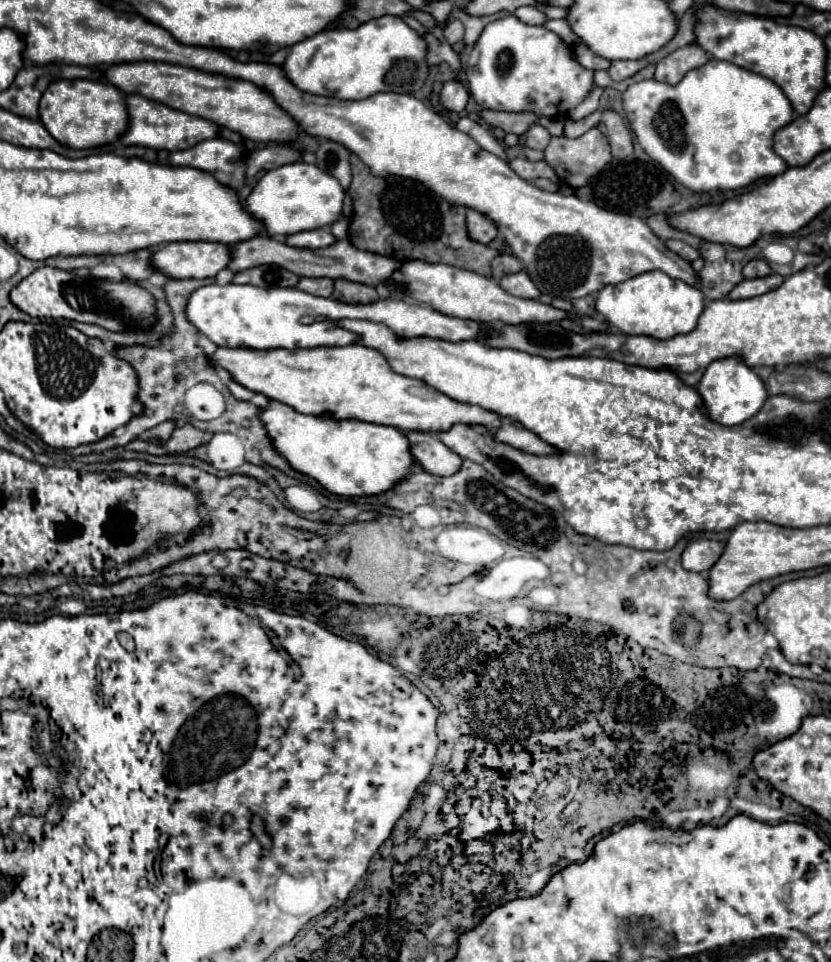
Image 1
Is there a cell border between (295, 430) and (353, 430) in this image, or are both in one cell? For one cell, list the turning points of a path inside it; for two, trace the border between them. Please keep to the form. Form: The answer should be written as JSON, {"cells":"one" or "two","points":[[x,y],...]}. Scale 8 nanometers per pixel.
{"cells":"one","points":[[327,447]]}

